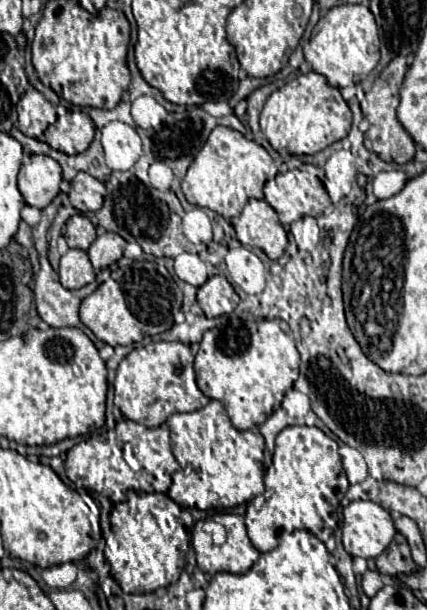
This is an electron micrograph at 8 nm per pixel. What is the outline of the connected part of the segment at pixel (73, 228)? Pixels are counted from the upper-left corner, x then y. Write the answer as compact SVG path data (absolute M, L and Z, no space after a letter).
M75 214L75 216L71 216L67 220L67 224L65 224L65 240L67 240L69 248L87 250L95 238L97 238L95 226L91 224L91 220L87 216Z

